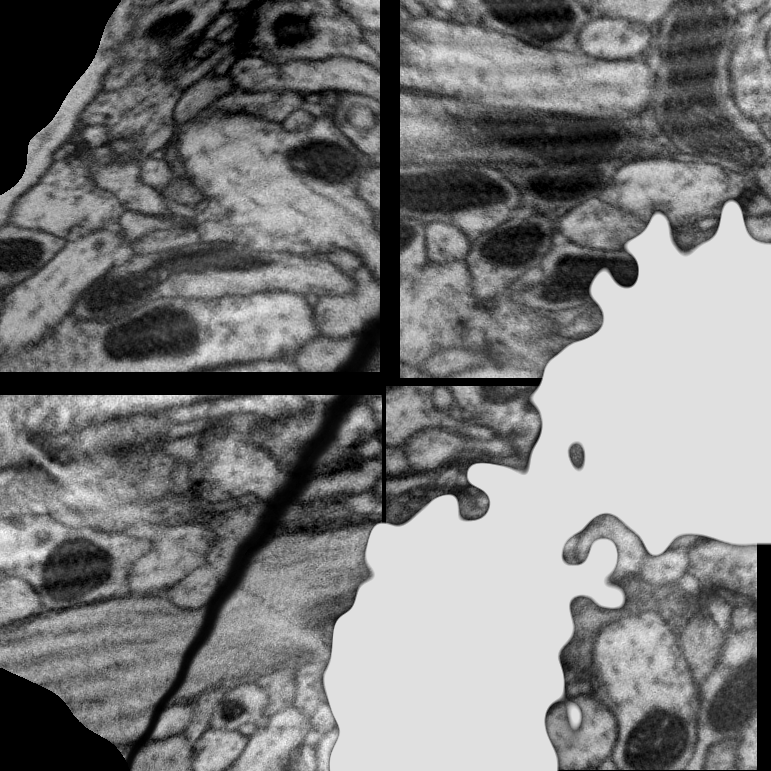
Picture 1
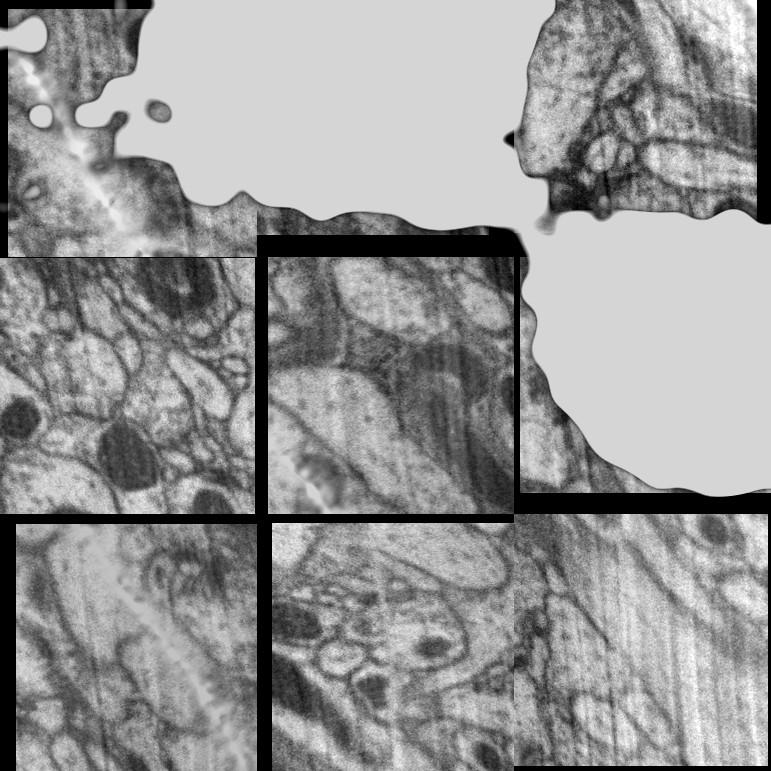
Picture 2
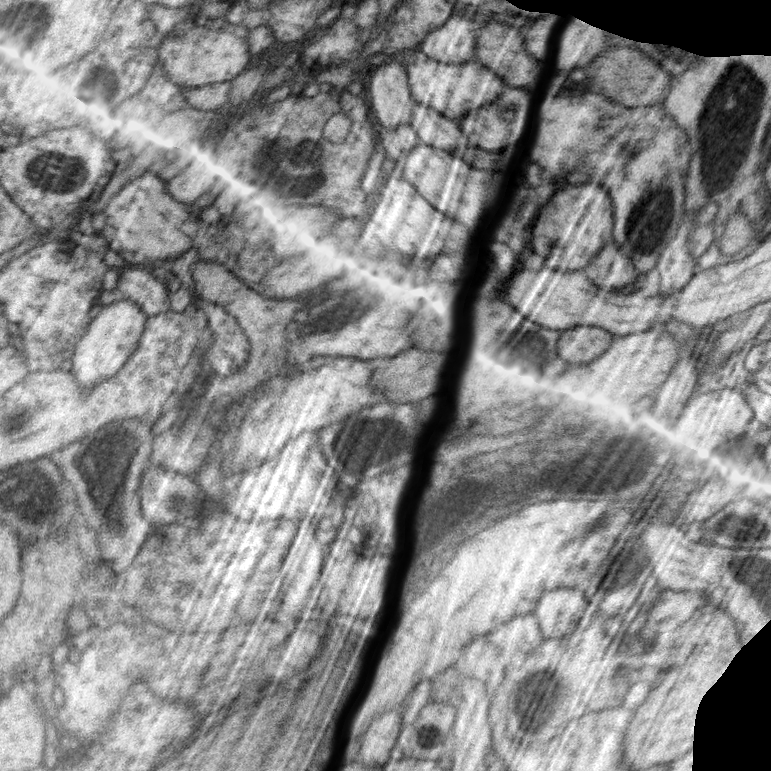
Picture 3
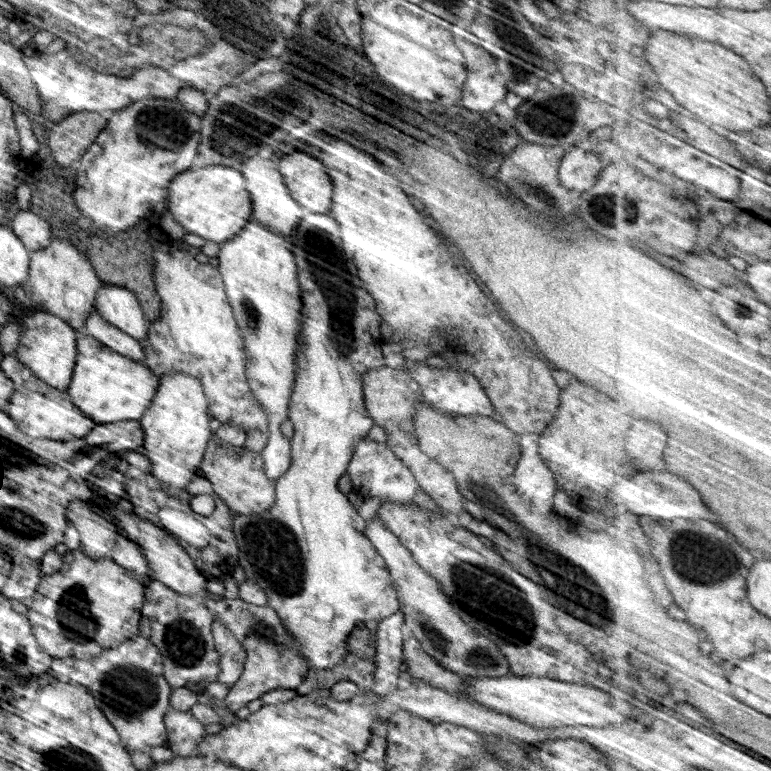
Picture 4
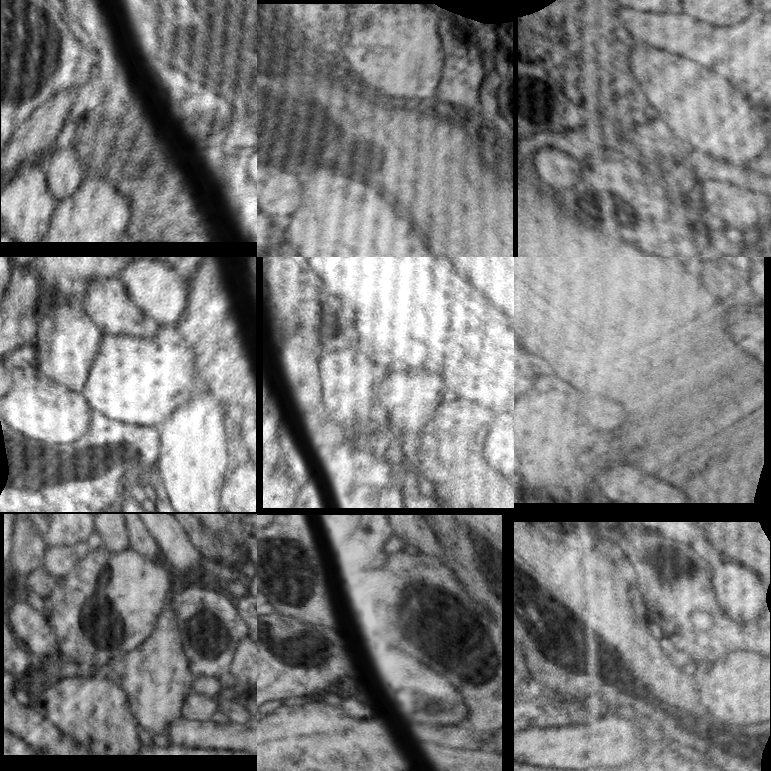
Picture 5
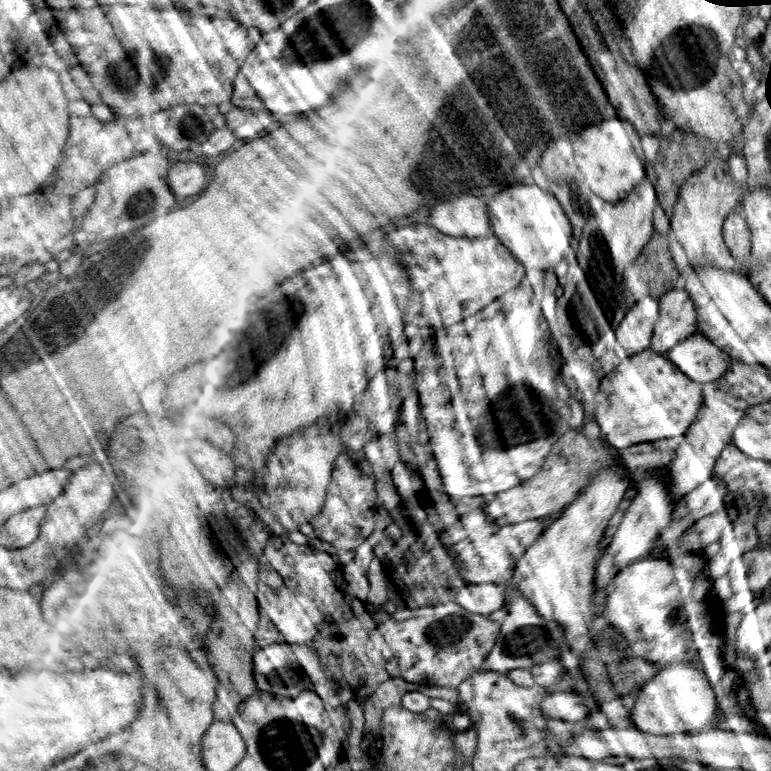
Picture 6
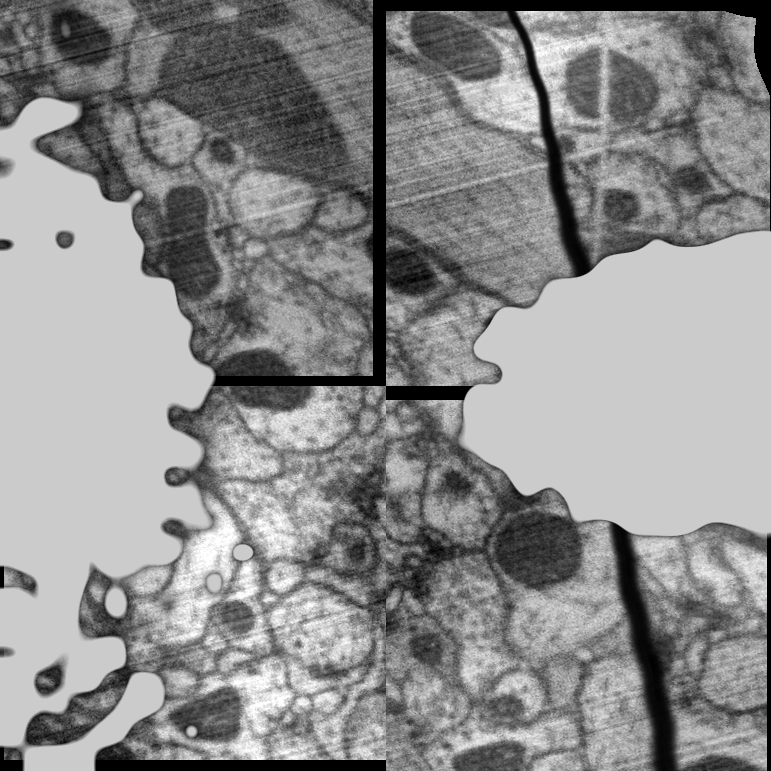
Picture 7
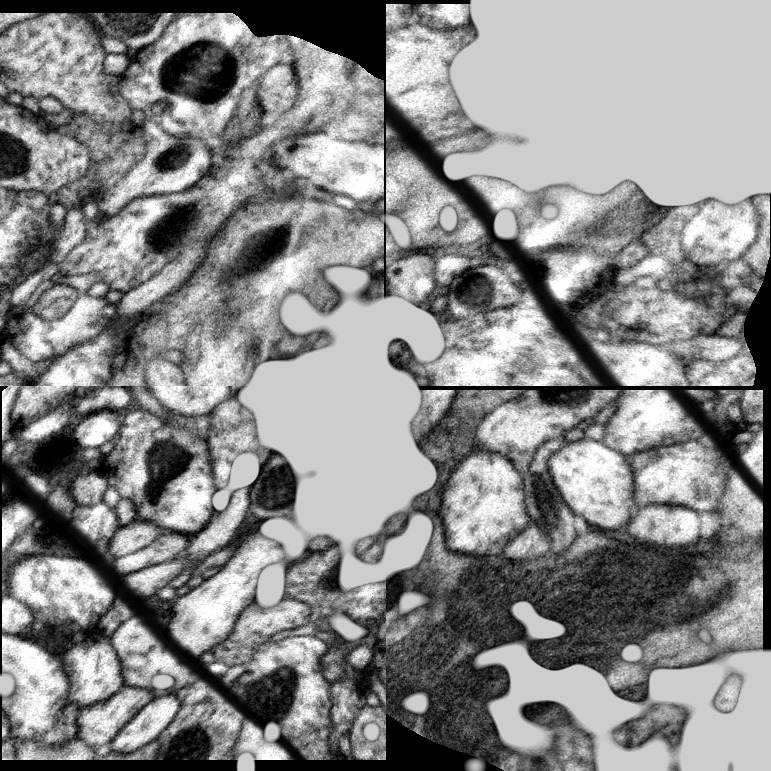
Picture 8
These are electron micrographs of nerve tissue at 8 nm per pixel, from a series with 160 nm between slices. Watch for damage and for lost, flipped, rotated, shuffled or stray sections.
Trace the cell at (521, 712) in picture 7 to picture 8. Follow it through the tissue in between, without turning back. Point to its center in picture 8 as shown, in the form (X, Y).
(171, 164)

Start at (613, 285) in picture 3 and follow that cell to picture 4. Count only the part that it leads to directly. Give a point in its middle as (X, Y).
(272, 203)

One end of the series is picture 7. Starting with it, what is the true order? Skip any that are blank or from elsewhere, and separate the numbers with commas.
7, 6, 8, 5, 4, 1, 2, 3

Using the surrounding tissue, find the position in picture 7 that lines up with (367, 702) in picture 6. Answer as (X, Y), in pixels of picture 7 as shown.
(388, 726)

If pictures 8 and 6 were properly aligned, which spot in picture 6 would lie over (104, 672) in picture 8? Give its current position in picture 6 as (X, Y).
(705, 367)

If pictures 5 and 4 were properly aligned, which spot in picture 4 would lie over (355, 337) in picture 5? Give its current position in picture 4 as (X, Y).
(397, 358)

